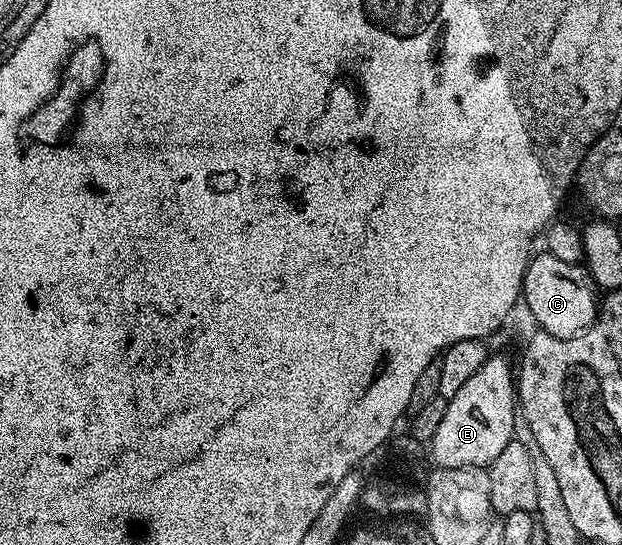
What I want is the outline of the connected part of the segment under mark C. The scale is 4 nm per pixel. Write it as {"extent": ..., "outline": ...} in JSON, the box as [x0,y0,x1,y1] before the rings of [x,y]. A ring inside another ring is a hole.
{"extent":[521,251,597,337],"outline":[[[539,251],[527,264],[521,301],[524,306],[527,304],[532,319],[542,332],[558,337],[575,337],[595,322],[597,286],[592,274],[582,264],[565,263],[554,255]]]}

